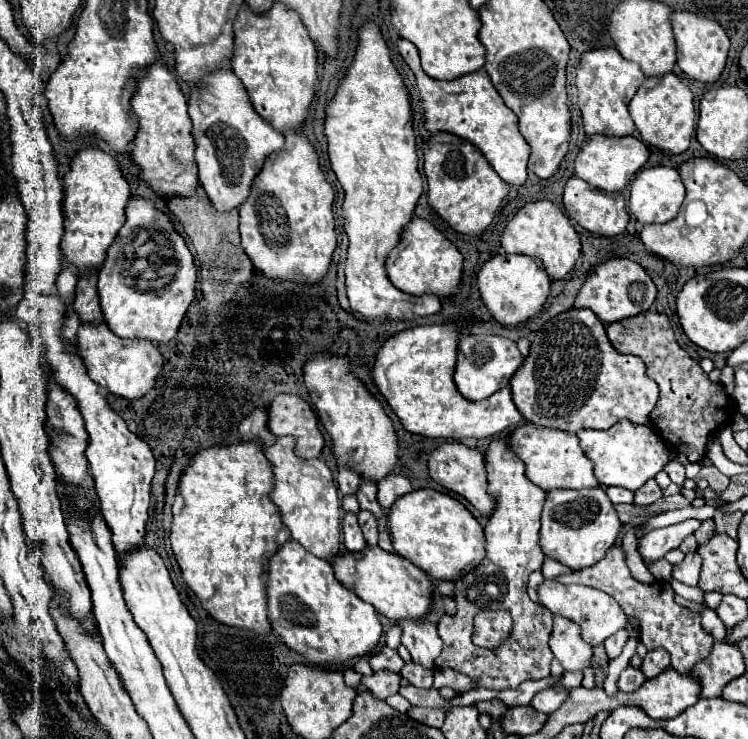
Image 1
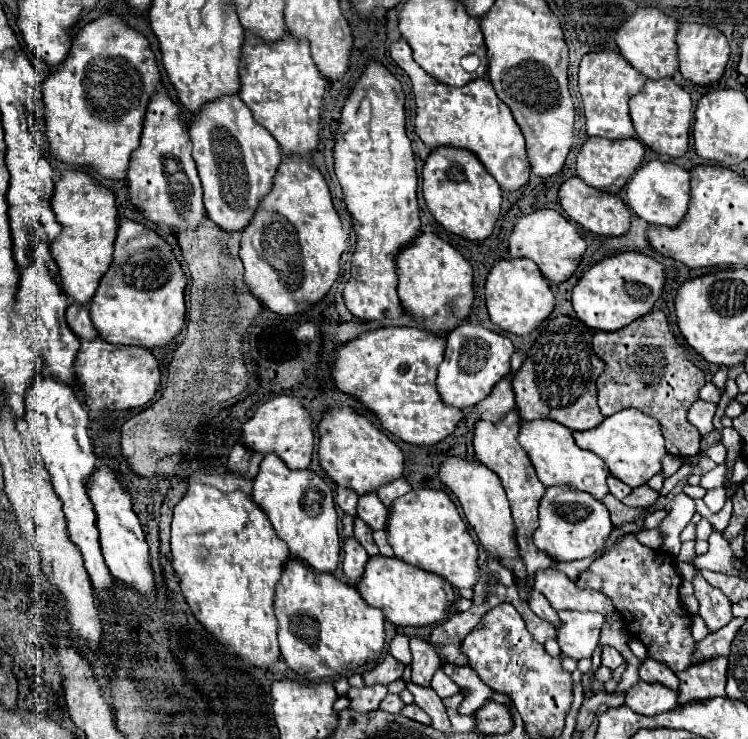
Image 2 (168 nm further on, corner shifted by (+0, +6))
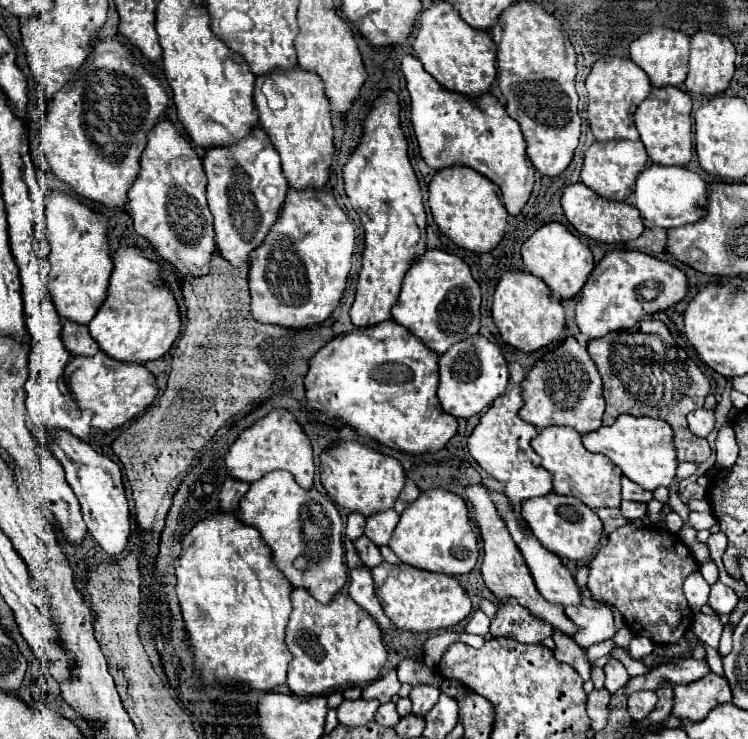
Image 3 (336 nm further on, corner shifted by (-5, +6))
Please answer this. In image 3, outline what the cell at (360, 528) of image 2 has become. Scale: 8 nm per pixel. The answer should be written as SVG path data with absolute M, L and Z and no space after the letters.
M366 536L358 538L358 540L354 542L354 548L356 548L362 564L366 564L366 568L374 568L374 566L378 566L378 564L382 562L380 550L378 550L374 544L370 544L370 540L366 540Z

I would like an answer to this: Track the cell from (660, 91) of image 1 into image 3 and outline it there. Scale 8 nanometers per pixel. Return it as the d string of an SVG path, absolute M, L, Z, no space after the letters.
M666 86L666 88L652 88L650 96L638 106L634 120L640 140L646 146L648 156L654 164L660 166L686 166L692 158L692 100L686 92Z

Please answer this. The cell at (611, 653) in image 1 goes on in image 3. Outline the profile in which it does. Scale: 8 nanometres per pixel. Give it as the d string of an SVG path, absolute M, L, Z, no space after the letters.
M610 660L610 662L604 666L604 672L606 672L604 688L610 692L610 696L614 696L614 694L630 680L624 664L618 662L618 660Z

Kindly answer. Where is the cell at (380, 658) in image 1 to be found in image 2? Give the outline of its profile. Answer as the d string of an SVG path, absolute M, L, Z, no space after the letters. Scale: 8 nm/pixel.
M387 654L379 664L371 666L369 670L365 670L363 672L363 678L365 678L365 684L367 686L369 684L377 684L377 682L389 684L389 682L401 678L403 676L403 670L405 670L405 666L399 660L395 660L391 654Z

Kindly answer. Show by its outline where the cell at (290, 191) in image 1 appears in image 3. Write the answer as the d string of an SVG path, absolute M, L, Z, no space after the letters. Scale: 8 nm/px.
M290 190L274 228L264 244L250 254L252 318L282 328L306 328L328 320L346 288L354 238L354 226L332 194Z

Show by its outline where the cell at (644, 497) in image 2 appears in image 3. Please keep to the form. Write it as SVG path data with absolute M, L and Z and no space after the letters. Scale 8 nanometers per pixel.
M622 500L620 504L620 512L626 520L638 520L638 518L644 518L646 516L646 504L638 504L638 502L628 502L628 500Z

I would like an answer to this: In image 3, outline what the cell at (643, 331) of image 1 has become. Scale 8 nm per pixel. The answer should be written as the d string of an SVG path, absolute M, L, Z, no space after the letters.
M644 320L644 322L638 322L636 326L632 326L630 330L610 332L610 334L606 334L602 338L590 340L588 342L588 354L594 360L600 376L602 376L602 382L604 382L604 400L606 400L604 426L612 426L614 420L620 414L648 416L648 418L666 420L674 430L674 444L676 444L676 452L678 452L680 462L698 462L700 464L710 456L708 442L704 438L694 436L688 430L688 422L686 422L686 416L692 410L702 408L704 398L710 394L710 382L700 372L700 368L686 356L686 352L674 342L674 338L670 336L668 328L662 322Z

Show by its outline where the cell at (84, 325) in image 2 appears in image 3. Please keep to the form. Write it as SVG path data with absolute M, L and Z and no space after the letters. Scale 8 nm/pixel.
M64 320L62 324L62 344L72 356L94 356L98 352L96 342L90 338L88 328Z

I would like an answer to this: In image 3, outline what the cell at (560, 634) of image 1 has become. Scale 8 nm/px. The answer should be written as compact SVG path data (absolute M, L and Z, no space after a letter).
M566 606L566 616L580 628L578 636L574 636L574 642L582 648L590 648L592 644L612 640L616 634L612 610L608 606Z

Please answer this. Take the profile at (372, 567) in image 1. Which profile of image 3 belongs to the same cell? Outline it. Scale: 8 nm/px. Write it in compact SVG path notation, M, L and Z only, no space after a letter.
M382 562L372 570L372 578L376 584L376 596L382 602L386 616L400 630L430 632L430 630L452 628L462 620L466 620L468 614L472 612L470 596L452 576L418 570L408 564Z

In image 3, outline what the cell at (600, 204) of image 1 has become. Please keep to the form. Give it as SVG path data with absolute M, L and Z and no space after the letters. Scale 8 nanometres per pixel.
M580 182L564 188L562 208L564 208L566 220L576 228L578 234L584 234L598 242L606 242L606 244L630 242L630 240L636 240L644 232L644 222L638 208L630 206L628 202L610 202Z

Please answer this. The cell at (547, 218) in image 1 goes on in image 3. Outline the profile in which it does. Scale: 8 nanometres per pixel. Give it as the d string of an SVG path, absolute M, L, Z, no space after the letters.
M550 222L542 226L524 242L522 260L528 272L538 276L552 292L556 292L564 300L574 298L586 284L590 272L594 270L594 258L590 248L582 244L582 240L576 234L572 234L566 226L558 222Z

